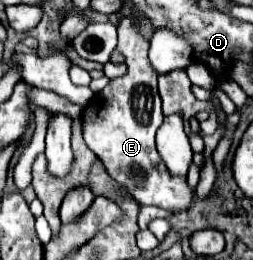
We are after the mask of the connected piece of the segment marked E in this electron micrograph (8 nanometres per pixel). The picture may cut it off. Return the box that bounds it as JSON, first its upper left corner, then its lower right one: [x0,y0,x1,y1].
[82,17,192,211]

